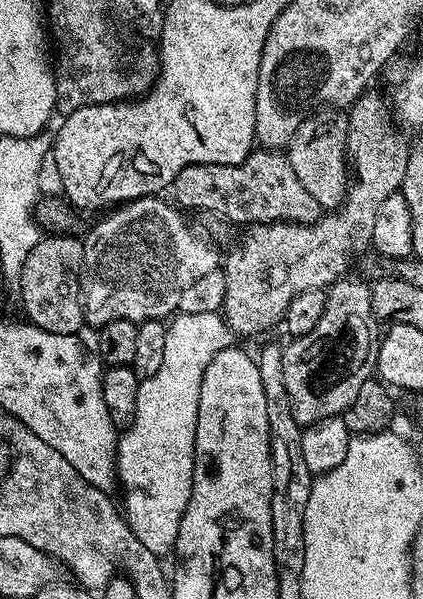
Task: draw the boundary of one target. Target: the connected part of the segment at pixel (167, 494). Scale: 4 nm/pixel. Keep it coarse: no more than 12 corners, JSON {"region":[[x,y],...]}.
{"region":[[176,313],[117,442],[122,513],[174,551],[222,313]]}

